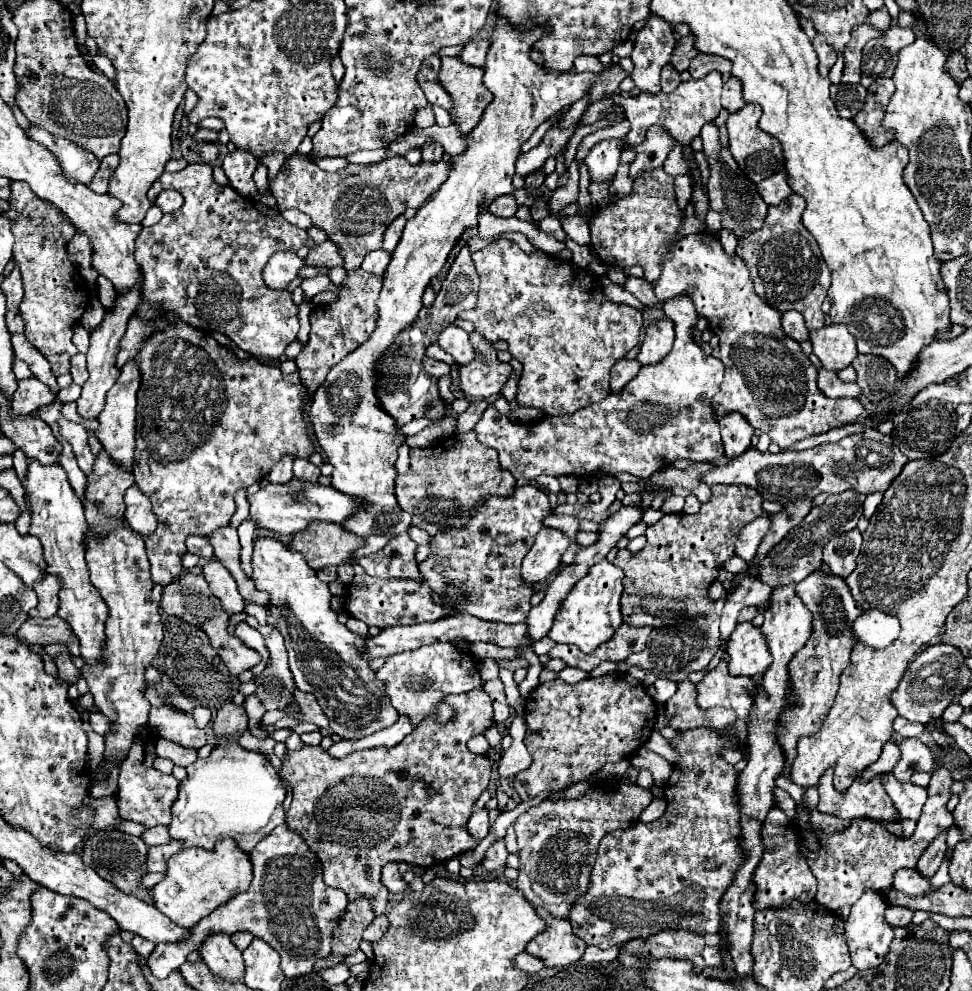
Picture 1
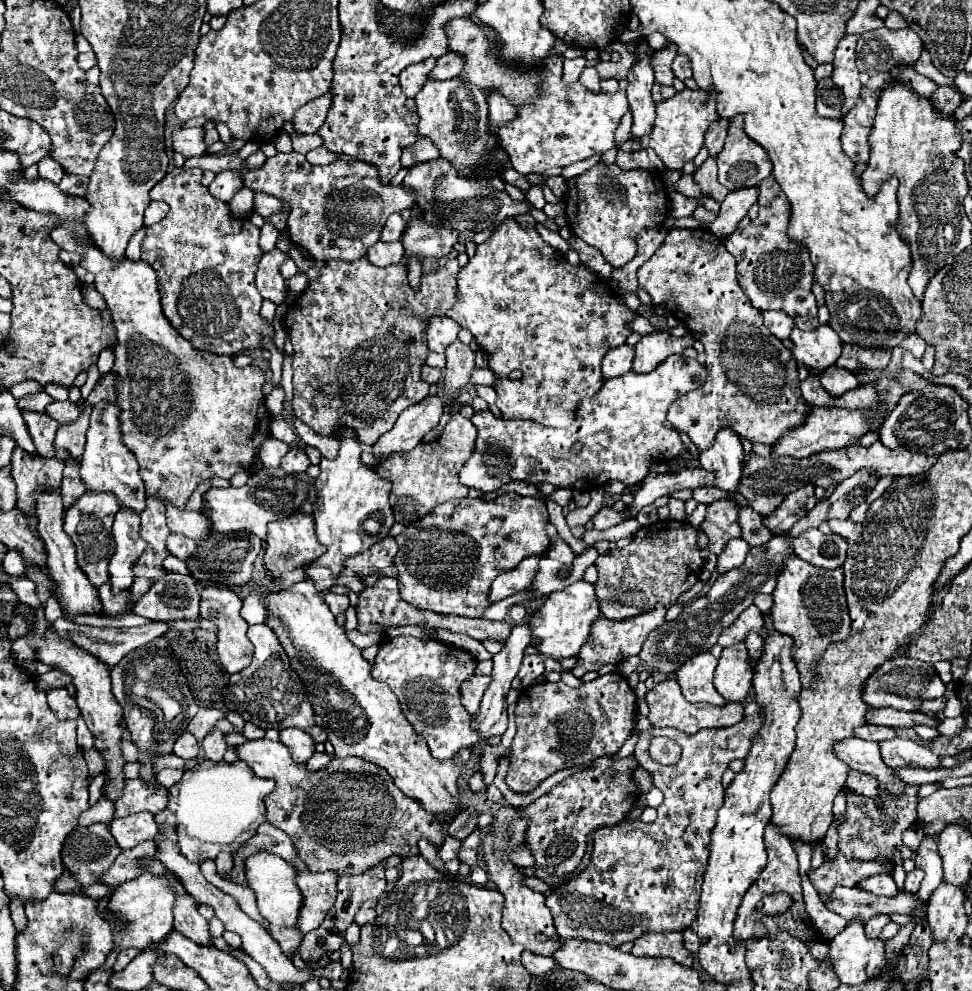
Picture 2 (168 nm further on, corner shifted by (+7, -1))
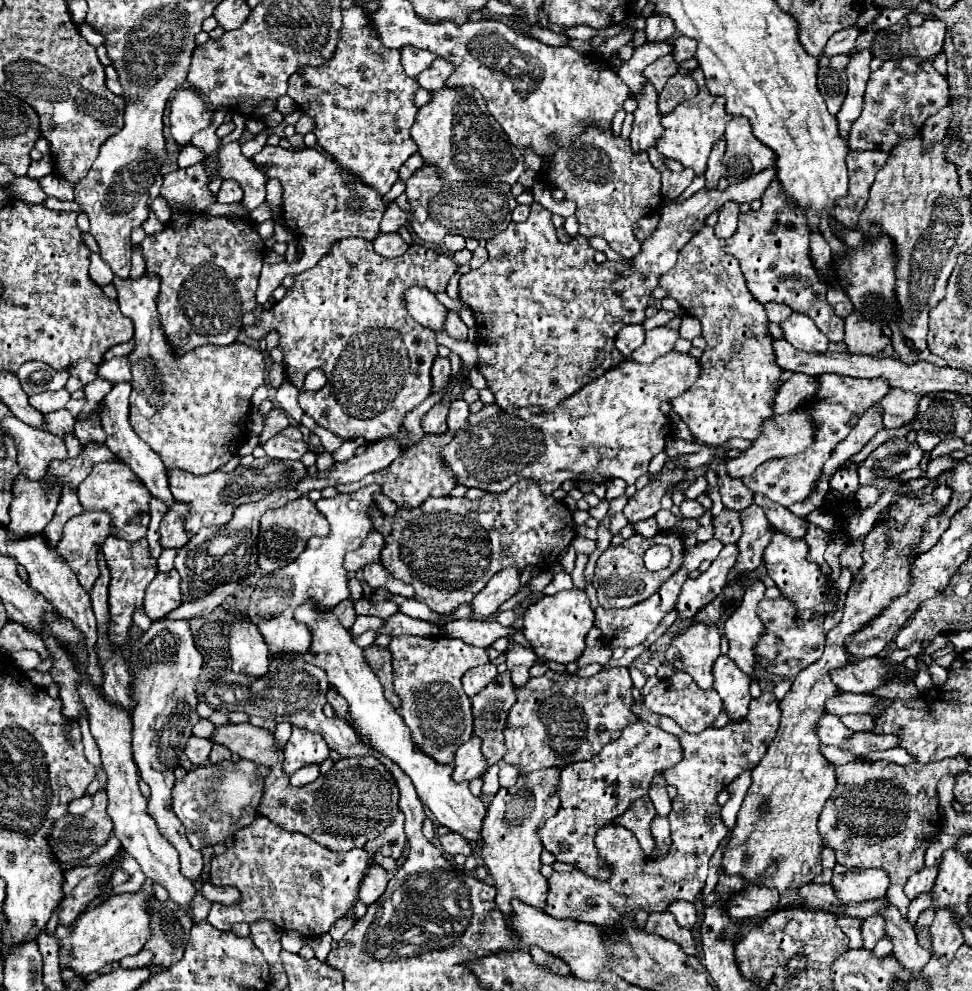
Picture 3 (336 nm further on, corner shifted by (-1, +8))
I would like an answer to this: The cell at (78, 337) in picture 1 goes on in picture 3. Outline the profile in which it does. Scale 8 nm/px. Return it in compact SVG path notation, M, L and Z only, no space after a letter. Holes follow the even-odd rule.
M84 359L74 363L69 368L69 374L81 380L83 385L92 382L97 376L98 366L93 364L90 360Z

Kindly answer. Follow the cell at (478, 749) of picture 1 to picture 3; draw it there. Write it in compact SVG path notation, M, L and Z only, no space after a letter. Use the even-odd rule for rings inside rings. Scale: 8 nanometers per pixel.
M307 600L295 610L295 620L307 624L313 634L311 650L303 658L309 664L323 668L329 676L329 684L337 688L341 696L345 696L345 700L349 702L349 714L355 720L355 732L361 736L361 740L391 758L411 778L421 802L433 812L435 820L441 826L449 828L453 834L463 836L467 842L481 840L481 824L487 812L485 804L481 802L481 798L469 792L469 784L453 784L453 764L437 764L429 760L429 756L425 756L423 752L417 752L417 746L409 736L409 728L405 728L399 712L391 708L391 704L385 700L383 688L377 682L377 676L373 676L371 668L365 664L361 648L355 646L351 632L339 624L333 612L319 612L313 600Z

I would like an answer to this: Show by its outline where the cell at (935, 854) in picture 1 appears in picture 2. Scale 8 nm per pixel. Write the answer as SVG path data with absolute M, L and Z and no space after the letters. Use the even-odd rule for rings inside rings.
M913 869L913 871L909 871L907 873L907 879L905 879L905 891L909 891L909 893L917 893L919 891L919 885L921 885L921 881L923 881L923 871L921 869Z

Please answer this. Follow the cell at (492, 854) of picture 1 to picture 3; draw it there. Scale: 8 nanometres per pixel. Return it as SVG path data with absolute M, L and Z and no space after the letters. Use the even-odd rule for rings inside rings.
M449 832L449 834L445 834L445 836L439 836L439 844L441 844L443 850L449 852L451 856L457 856L457 854L469 856L469 854L471 854L469 842L467 842L463 836L453 834L453 832Z

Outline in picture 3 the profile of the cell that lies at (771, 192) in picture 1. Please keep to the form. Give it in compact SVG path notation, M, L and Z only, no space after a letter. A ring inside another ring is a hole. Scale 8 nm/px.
M727 202L719 210L719 220L715 224L715 236L717 238L729 238L737 230L737 216L739 216L739 204Z

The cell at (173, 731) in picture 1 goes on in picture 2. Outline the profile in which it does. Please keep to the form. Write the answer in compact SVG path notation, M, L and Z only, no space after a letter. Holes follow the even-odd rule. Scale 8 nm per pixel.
M183 731L179 735L179 739L175 741L175 745L173 745L173 753L183 757L185 761L193 759L193 757L199 755L199 741L189 731Z

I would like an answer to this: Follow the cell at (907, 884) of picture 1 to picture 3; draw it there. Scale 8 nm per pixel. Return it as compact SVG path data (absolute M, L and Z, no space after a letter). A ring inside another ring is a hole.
M837 864L833 868L831 886L839 902L855 904L855 902L881 898L889 888L889 880L885 880L885 872L875 870L875 868L849 870Z

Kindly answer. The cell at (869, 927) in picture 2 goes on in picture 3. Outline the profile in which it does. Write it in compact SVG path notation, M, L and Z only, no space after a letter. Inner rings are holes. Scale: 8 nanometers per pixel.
M869 916L861 924L861 934L863 934L863 948L873 950L879 938L883 938L883 920L881 916Z

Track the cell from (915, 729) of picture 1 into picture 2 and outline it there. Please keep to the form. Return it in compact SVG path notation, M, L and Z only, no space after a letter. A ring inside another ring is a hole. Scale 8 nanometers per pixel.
M863 725L857 729L859 739L869 739L869 741L883 741L883 739L895 739L895 727L887 725Z

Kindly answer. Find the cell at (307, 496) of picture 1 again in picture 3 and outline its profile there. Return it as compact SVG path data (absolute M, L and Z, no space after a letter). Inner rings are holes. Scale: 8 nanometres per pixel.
M269 456L255 458L253 464L237 466L233 472L211 472L205 476L193 476L183 470L167 470L169 490L175 498L175 502L189 504L189 512L185 514L185 532L191 538L199 532L201 526L225 526L233 518L233 510L243 502L255 502L261 500L267 492L281 490L281 488L293 488L301 476L307 476L307 468L297 462L287 460L273 460Z

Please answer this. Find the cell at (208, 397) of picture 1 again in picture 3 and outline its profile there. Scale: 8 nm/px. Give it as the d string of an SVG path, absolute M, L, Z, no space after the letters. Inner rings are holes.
M143 274L137 280L113 280L113 286L117 288L117 302L121 306L121 312L129 316L135 324L135 336L137 342L135 350L129 354L131 360L131 372L133 372L133 396L131 400L141 394L149 402L161 406L161 410L137 410L137 406L131 402L129 410L129 422L133 430L139 434L141 440L145 440L153 452L157 452L167 468L181 468L185 472L193 474L209 474L225 466L231 456L237 452L237 448L243 442L243 434L247 434L247 418L251 410L251 396L255 388L265 384L265 362L263 354L251 346L245 344L229 344L229 346L199 346L191 352L187 352L181 360L173 360L173 352L169 352L169 344L165 344L165 336L161 336L161 330L157 328L157 292L159 292L159 280L157 276Z

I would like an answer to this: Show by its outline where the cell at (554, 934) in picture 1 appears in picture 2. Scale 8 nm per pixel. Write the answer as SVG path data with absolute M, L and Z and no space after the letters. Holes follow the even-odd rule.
M505 807L499 809L493 815L493 823L489 825L485 837L483 837L483 845L481 845L481 855L487 863L487 871L493 879L493 883L497 885L497 889L503 893L505 897L505 907L503 907L503 929L511 935L511 939L515 943L521 943L527 951L535 953L535 955L553 955L561 943L557 939L557 931L553 925L553 917L549 907L545 905L545 895L537 893L529 887L523 885L523 875L521 871L509 863L509 853L511 849L523 845L523 833L527 829L527 819L521 819L517 815L515 807ZM539 935L545 935L545 941L539 941Z

